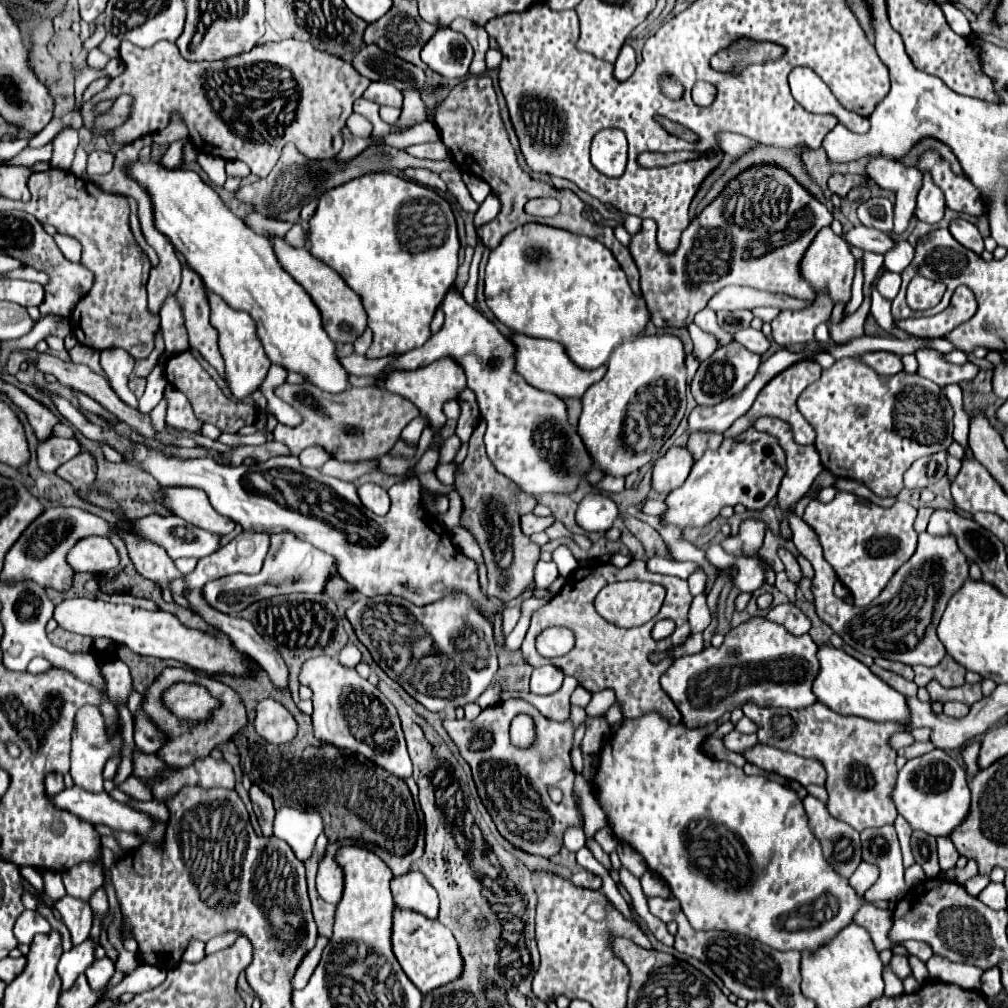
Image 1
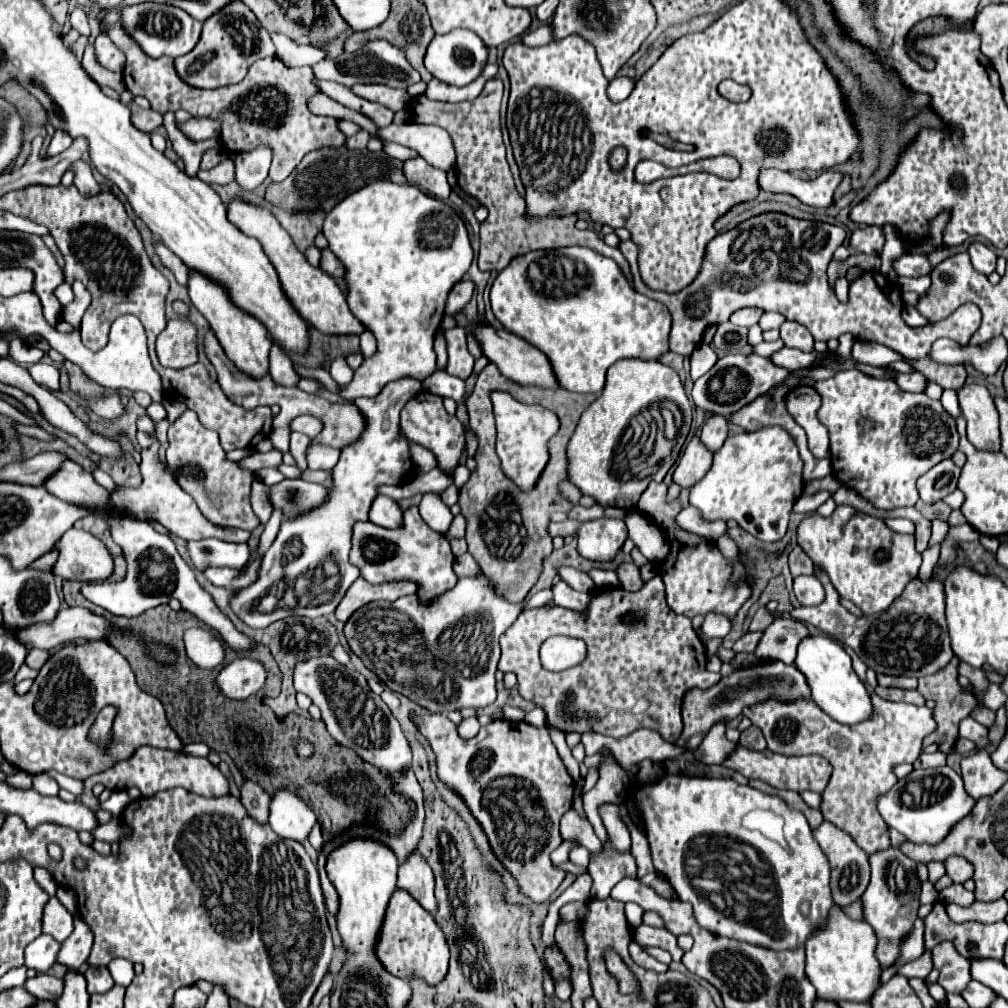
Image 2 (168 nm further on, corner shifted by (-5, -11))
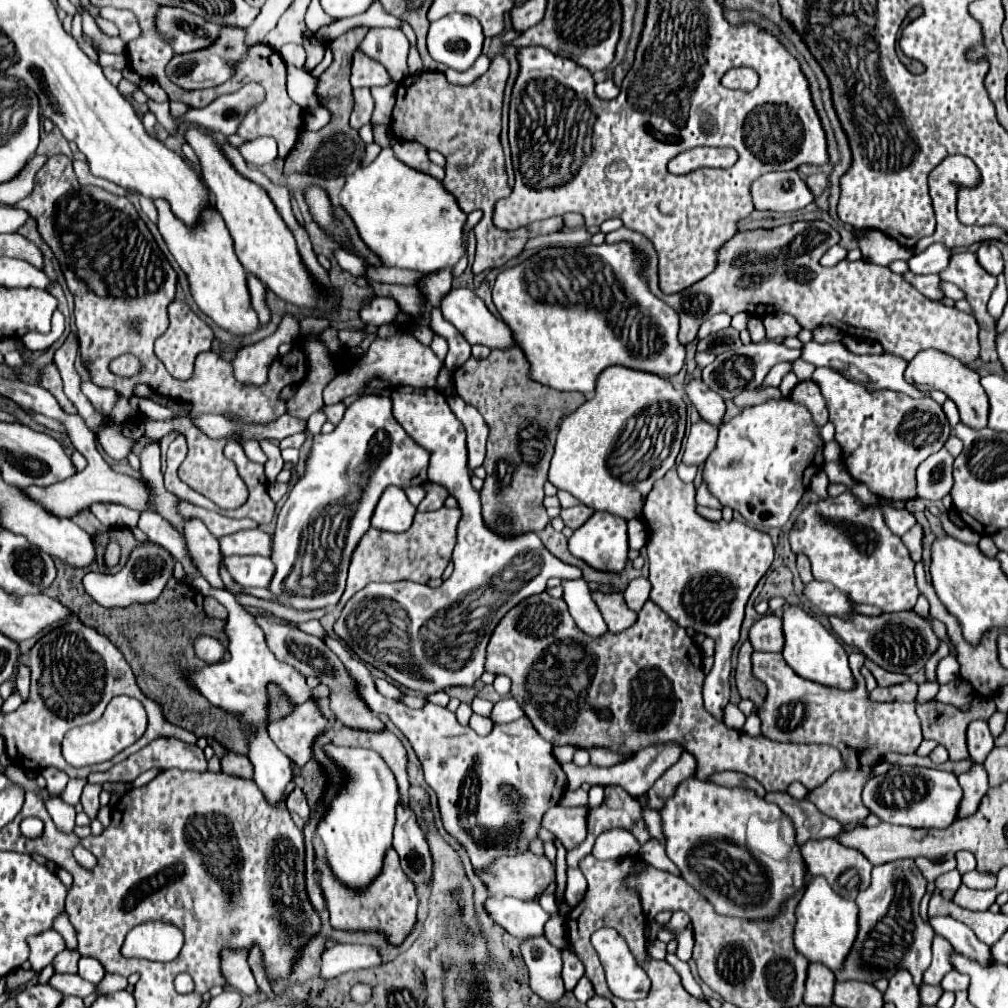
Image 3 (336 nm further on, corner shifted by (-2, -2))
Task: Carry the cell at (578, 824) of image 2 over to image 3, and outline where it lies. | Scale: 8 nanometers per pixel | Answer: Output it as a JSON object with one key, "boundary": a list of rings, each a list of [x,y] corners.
{"boundary":[[[553,806],[547,810],[545,818],[541,820],[541,826],[551,830],[567,850],[581,844],[587,836],[587,808],[563,808]]]}

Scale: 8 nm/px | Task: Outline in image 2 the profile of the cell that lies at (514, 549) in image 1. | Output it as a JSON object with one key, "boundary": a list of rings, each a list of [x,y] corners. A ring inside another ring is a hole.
{"boundary":[[[494,363],[484,367],[478,375],[478,383],[474,387],[474,393],[468,397],[466,407],[470,415],[470,427],[478,437],[478,449],[474,455],[476,469],[470,473],[470,479],[462,485],[458,503],[462,509],[462,515],[466,519],[466,541],[468,541],[468,553],[478,561],[488,581],[492,581],[494,591],[502,595],[502,599],[508,599],[508,603],[522,603],[528,591],[534,587],[542,573],[542,565],[546,557],[552,553],[552,539],[546,533],[546,527],[550,523],[550,515],[556,511],[568,513],[574,505],[560,493],[560,483],[568,481],[568,439],[572,437],[576,423],[584,409],[596,399],[592,393],[572,393],[572,391],[540,391],[538,387],[522,387],[518,383],[512,383],[506,379]],[[500,389],[512,393],[520,403],[532,403],[542,405],[550,411],[554,411],[560,419],[560,431],[552,437],[548,443],[550,449],[550,461],[544,469],[544,475],[540,477],[540,483],[530,493],[522,493],[516,489],[516,485],[504,477],[500,471],[500,461],[494,451],[496,441],[496,429],[494,429],[494,415],[492,415],[492,403],[490,403],[490,391]]]}

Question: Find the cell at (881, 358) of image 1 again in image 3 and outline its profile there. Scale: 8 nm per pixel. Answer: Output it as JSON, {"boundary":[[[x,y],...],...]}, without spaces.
{"boundary":[[[921,350],[915,354],[915,358],[909,362],[905,370],[905,378],[915,384],[923,392],[931,390],[943,390],[959,408],[961,422],[967,424],[969,428],[985,428],[987,426],[987,414],[989,414],[989,402],[987,394],[979,384],[979,374],[971,368],[967,368],[963,362],[959,362],[953,356],[947,356],[945,352],[937,350]]]}

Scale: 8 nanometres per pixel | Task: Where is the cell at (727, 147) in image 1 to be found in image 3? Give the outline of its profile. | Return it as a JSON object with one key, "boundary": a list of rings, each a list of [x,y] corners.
{"boundary":[[[769,172],[751,184],[753,204],[761,212],[787,214],[805,208],[813,202],[813,194],[801,176],[791,172]]]}

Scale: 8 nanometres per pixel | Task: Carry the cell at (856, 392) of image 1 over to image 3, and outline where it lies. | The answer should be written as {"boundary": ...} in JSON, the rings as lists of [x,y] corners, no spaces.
{"boundary":[[[817,368],[813,372],[813,380],[819,384],[819,388],[827,400],[829,420],[835,424],[835,430],[837,430],[835,440],[843,448],[843,458],[845,458],[849,474],[859,484],[865,484],[873,494],[877,494],[881,498],[895,500],[895,502],[905,502],[905,500],[915,498],[917,496],[917,492],[915,492],[917,466],[933,452],[939,452],[951,434],[943,408],[933,398],[915,400],[915,398],[897,394],[891,390],[867,392],[863,386],[849,382],[847,378],[843,378],[839,372],[835,372],[831,368]]]}

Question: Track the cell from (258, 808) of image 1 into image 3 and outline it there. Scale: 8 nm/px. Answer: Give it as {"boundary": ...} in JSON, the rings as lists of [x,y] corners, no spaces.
{"boundary":[[[225,752],[223,754],[223,758],[221,758],[221,770],[225,774],[239,776],[239,778],[251,778],[251,774],[253,774],[253,766],[247,760],[247,756],[235,754],[235,752]]]}

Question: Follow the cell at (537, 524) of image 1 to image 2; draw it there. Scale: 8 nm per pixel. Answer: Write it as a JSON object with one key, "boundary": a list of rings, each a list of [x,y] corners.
{"boundary":[[[566,519],[566,521],[562,521],[562,523],[550,523],[548,525],[548,533],[552,535],[552,537],[556,537],[556,535],[562,535],[562,537],[566,537],[566,535],[574,535],[576,533],[576,529],[578,529],[578,521],[574,521],[574,519]]]}

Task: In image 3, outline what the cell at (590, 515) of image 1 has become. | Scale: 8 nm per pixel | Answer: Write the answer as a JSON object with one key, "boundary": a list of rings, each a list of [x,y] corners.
{"boundary":[[[595,512],[569,538],[569,552],[599,572],[623,572],[623,568],[627,566],[627,552],[629,552],[627,522],[609,512]]]}

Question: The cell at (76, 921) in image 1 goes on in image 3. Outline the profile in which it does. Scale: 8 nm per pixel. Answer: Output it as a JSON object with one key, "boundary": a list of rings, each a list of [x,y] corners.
{"boundary":[[[63,950],[53,960],[55,974],[77,974],[77,962],[79,962],[79,958],[81,956],[75,950]]]}

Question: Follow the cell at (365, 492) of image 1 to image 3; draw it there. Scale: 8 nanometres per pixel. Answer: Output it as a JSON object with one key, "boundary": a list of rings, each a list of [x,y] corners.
{"boundary":[[[389,486],[389,490],[383,492],[373,518],[371,526],[387,532],[405,532],[415,516],[415,506],[407,500],[405,492],[397,486]]]}

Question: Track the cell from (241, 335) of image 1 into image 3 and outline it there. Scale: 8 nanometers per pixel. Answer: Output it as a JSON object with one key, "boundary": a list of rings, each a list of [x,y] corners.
{"boundary":[[[157,198],[153,202],[159,212],[157,228],[163,234],[171,254],[187,274],[193,298],[201,312],[205,312],[217,326],[233,334],[255,332],[259,328],[259,320],[257,312],[251,306],[251,296],[247,290],[247,272],[233,250],[233,238],[217,208],[207,206],[193,226],[185,226],[181,218],[177,218],[169,210],[169,202],[165,202],[163,198]]]}

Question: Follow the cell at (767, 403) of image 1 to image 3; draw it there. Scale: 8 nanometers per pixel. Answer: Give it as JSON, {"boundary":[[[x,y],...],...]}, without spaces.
{"boundary":[[[805,380],[805,382],[799,382],[795,386],[795,390],[791,392],[789,396],[793,402],[803,402],[811,414],[813,414],[813,420],[817,426],[825,426],[827,420],[829,420],[829,412],[827,412],[827,402],[819,390],[819,386],[813,382],[813,380]]]}

